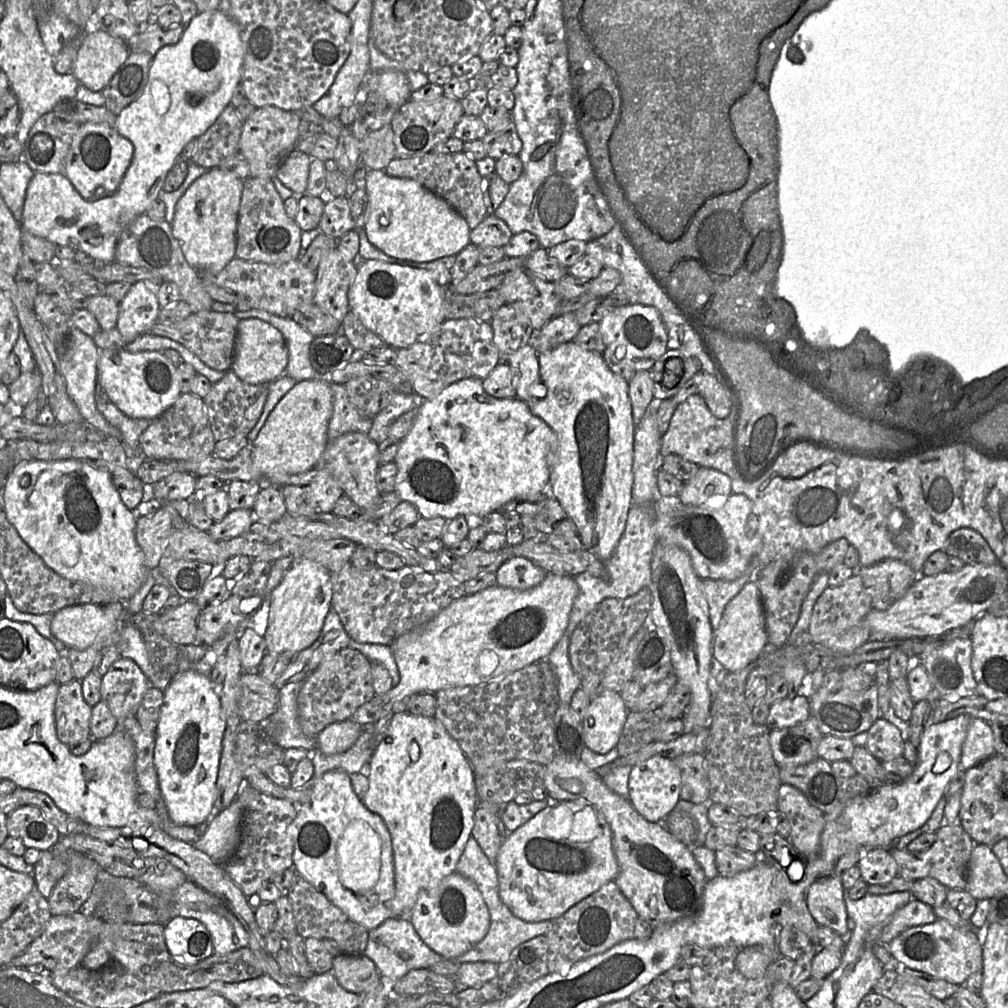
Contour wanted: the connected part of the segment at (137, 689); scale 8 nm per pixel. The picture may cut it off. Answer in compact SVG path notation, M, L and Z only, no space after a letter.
M120 657L114 661L101 680L101 700L107 704L117 721L128 715L135 715L145 693L153 687L140 667L129 658Z

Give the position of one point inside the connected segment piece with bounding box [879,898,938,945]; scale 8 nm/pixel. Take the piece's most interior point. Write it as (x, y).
(916, 913)

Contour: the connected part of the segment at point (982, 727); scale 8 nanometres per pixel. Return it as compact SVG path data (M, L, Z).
M971 718L962 745L961 770L967 771L994 754L994 736L991 725L980 718Z

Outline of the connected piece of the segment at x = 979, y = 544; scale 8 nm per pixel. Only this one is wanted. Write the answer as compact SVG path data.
M959 528L946 540L944 551L965 564L994 565L1000 563L983 536L971 528Z

